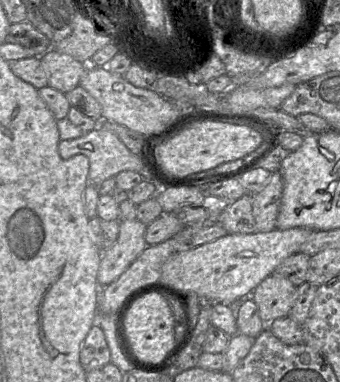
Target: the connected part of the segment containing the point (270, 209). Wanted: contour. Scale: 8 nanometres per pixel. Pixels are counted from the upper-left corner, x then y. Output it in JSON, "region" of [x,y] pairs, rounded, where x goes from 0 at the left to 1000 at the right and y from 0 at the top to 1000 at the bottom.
{"region":[[[821,450],[800,453],[788,482],[744,510],[744,563],[753,607],[791,607],[812,597],[832,505],[832,471]]]}

